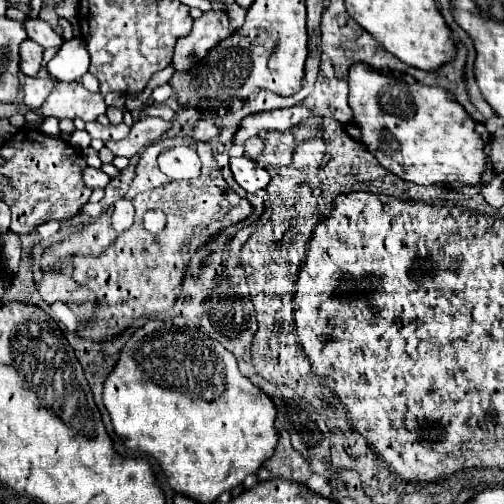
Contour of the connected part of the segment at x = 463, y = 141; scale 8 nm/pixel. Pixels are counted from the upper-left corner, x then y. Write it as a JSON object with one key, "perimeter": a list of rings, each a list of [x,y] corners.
{"perimeter":[[[354,64],[354,68],[350,68],[348,86],[350,86],[348,102],[354,112],[354,122],[362,132],[362,142],[386,170],[414,184],[452,184],[452,182],[460,182],[466,186],[482,184],[482,174],[486,174],[488,170],[488,156],[484,154],[486,144],[482,136],[476,132],[478,122],[464,110],[462,104],[456,102],[456,98],[448,90],[424,86],[408,74],[404,76],[380,74],[378,70],[372,70],[366,64]]]}

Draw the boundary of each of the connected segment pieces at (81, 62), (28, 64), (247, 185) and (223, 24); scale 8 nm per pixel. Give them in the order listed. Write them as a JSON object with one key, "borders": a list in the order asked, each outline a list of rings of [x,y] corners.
{"borders":[[[[72,38],[60,46],[56,56],[48,62],[48,72],[52,78],[62,82],[80,80],[90,66],[90,54],[86,52],[82,38]]],[[[30,38],[20,44],[20,72],[26,76],[36,76],[42,62],[42,48],[34,44]]],[[[230,158],[230,168],[236,182],[250,194],[266,188],[270,182],[270,174],[250,158]]],[[[208,10],[200,18],[194,20],[192,32],[178,40],[174,48],[172,64],[176,70],[190,70],[190,62],[202,60],[206,52],[218,44],[220,40],[228,38],[230,32],[230,20],[228,14],[222,10]]]]}

